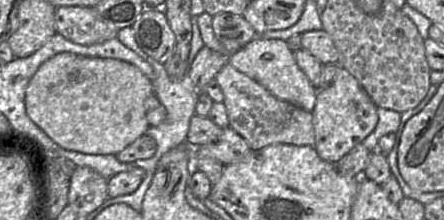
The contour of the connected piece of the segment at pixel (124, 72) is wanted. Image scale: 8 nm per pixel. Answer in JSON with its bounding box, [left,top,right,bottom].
[25,52,155,154]

